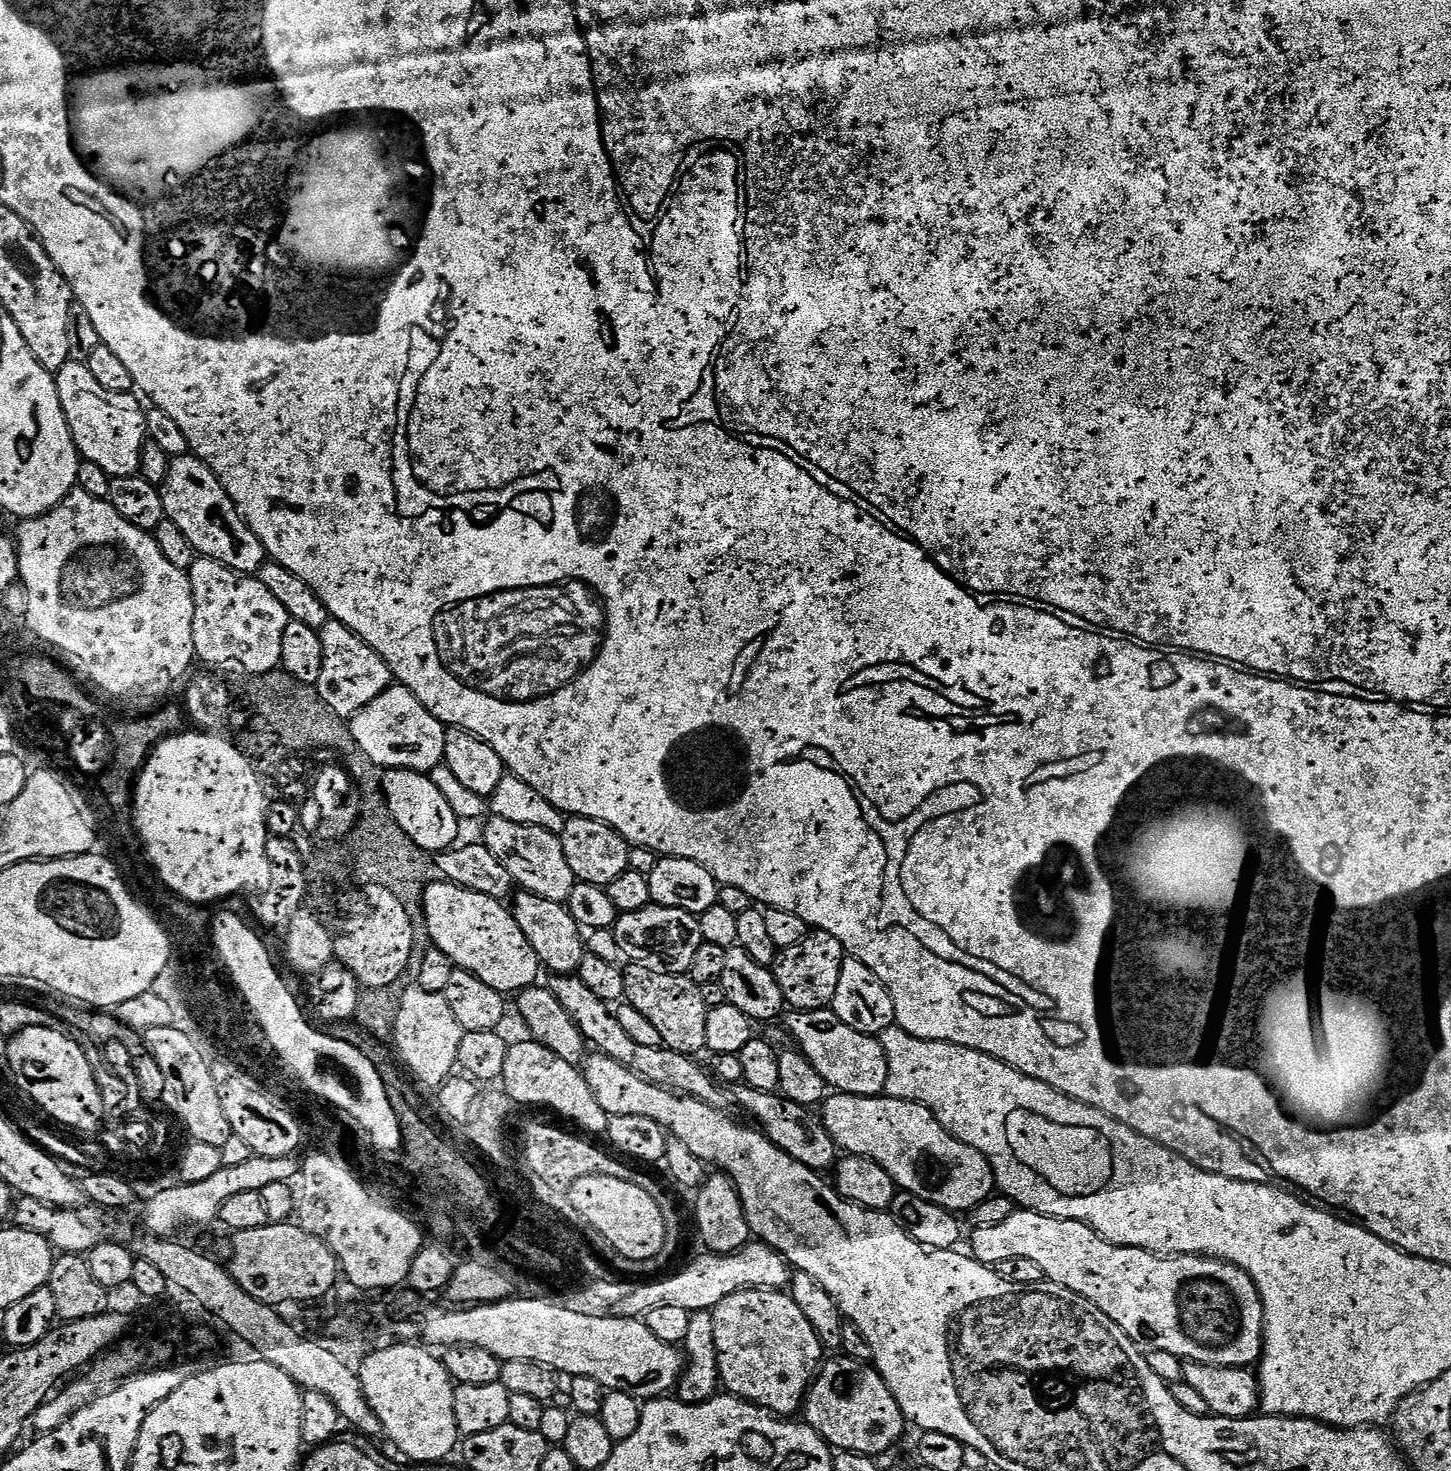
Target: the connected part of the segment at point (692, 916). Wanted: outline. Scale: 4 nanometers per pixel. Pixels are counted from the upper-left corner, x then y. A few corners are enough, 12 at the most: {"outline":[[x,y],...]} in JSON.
{"outline":[[651,903],[621,912],[629,961],[691,973],[705,944],[697,913]]}

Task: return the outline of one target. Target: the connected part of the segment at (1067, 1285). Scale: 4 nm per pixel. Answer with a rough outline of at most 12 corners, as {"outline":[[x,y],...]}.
{"outline":[[1014,1210],[980,1264],[1030,1258],[1138,1346],[1248,1368],[1264,1307],[1246,1270],[1158,1256]]}

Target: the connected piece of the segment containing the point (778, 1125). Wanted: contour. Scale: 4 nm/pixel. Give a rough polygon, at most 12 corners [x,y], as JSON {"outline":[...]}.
{"outline":[[733,1085],[769,1140],[819,1173],[838,1159],[834,1138],[807,1105]]}

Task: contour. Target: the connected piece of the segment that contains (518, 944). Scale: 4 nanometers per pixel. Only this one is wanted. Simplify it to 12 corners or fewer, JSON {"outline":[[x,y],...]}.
{"outline":[[440,878],[431,943],[505,994],[542,973],[501,901]]}

